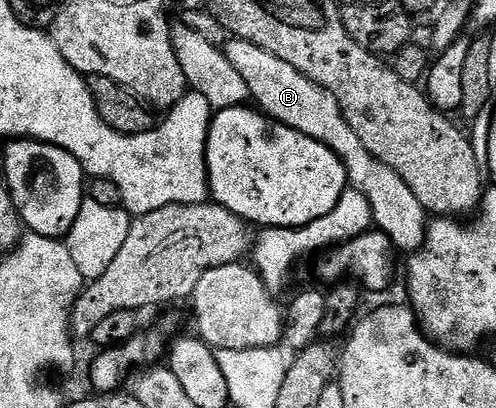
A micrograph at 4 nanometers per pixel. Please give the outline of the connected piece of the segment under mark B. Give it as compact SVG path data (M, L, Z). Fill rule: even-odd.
M232 37L227 41L228 60L230 65L234 65L234 69L238 69L242 81L246 81L251 102L274 121L290 129L298 129L298 133L306 133L306 137L314 137L314 141L322 141L322 145L326 145L340 158L348 174L349 184L369 199L373 224L386 237L390 237L397 252L415 253L421 250L430 222L428 212L424 210L418 197L414 197L410 185L406 185L406 181L402 181L402 177L398 177L398 173L394 173L390 165L382 165L382 161L374 158L366 145L358 141L358 133L350 129L338 101L334 101L331 93L298 73L294 65L278 61L274 53L258 49L258 45L245 39Z

